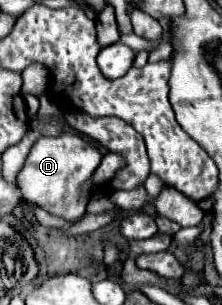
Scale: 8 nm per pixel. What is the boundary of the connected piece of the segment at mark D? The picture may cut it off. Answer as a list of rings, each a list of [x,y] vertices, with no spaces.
[[[63,132],[57,138],[43,136],[33,144],[33,148],[25,160],[25,166],[19,172],[17,186],[23,192],[23,198],[27,202],[41,206],[49,214],[63,218],[67,222],[67,226],[71,226],[73,222],[81,220],[87,212],[89,192],[83,190],[83,186],[91,180],[101,158],[103,156],[101,156],[99,148],[75,132],[73,134]]]

